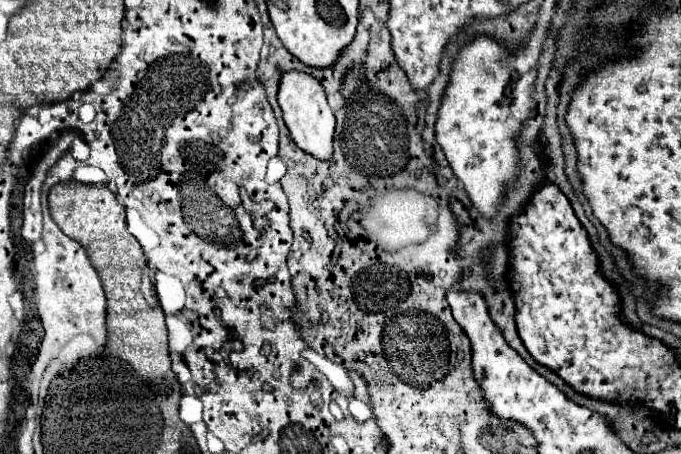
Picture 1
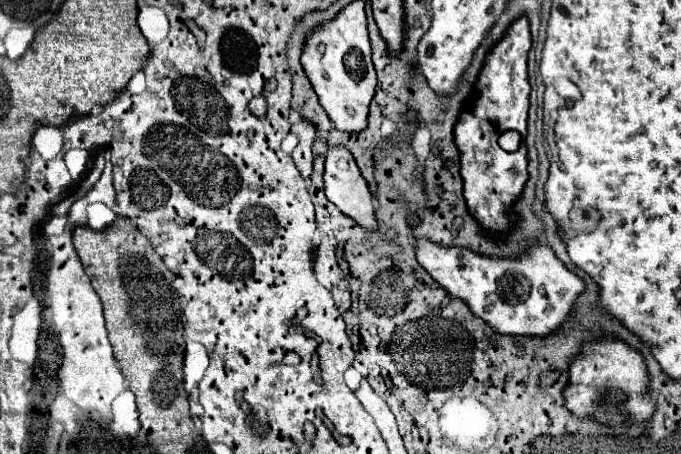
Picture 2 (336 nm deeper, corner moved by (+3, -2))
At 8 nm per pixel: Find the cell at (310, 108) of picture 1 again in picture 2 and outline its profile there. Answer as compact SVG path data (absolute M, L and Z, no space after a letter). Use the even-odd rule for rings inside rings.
M327 148L327 160L325 160L325 196L329 202L333 202L345 216L355 220L363 230L375 232L377 230L377 218L375 218L375 206L373 196L369 192L369 186L365 178L361 176L355 158L345 152L345 148Z

